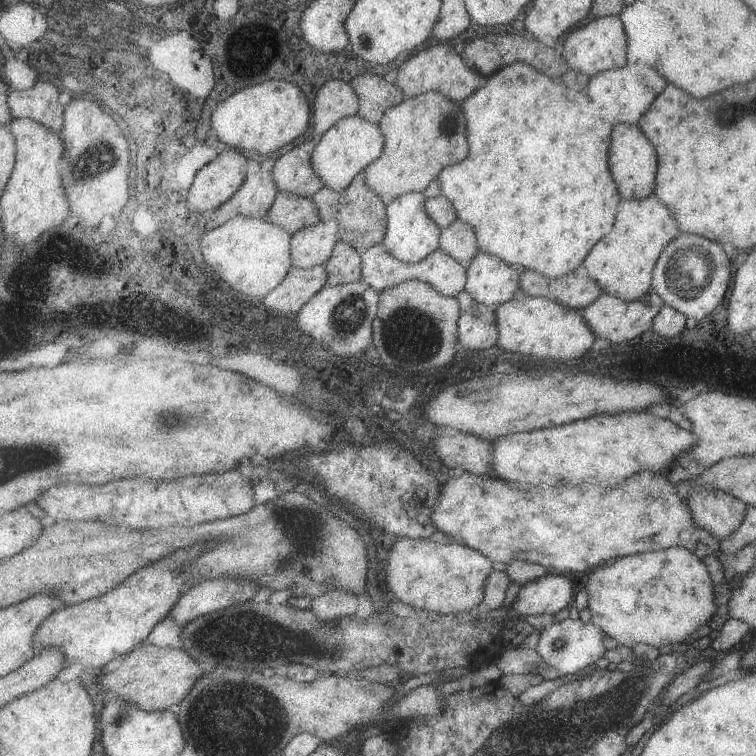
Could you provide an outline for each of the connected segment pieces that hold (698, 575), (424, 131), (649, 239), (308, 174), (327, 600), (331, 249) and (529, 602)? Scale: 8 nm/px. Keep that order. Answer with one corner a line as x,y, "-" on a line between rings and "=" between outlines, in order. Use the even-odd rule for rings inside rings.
669,547
657,551
645,551
616,558
609,566
595,567
585,578
585,590
588,596
590,622
613,638
618,645
633,647
637,643
645,643
652,647
663,647
666,644
685,642
687,638
717,610
713,584
705,564
691,552
681,547
=
426,92
406,98
399,106
386,110
379,126
386,136
385,152
364,171
367,186
375,189
385,204
390,205
398,196
410,192
423,192
447,166
469,158
470,141
463,105
449,100
443,93
=
655,195
641,200
623,200
619,218
583,259
581,272
598,281
602,292
609,296
627,302
641,299
651,287
652,270
659,252
679,234
677,223
=
315,137
295,145
275,161
272,171
280,192
311,198
325,186
311,162
318,142
=
337,588
326,595
313,600
312,609
315,616
323,622
337,622
345,618
358,616
360,597
355,596
351,590
=
330,220
303,228
291,240
291,256
295,267
302,269
325,265
334,255
339,238
339,222
=
552,572
549,576
522,585
511,606
525,619
533,615
554,615
567,608
573,596
575,582
572,576

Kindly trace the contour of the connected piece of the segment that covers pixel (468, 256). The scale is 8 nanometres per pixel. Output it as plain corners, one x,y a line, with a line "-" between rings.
461,219
442,229
440,249
466,266
482,251
475,228

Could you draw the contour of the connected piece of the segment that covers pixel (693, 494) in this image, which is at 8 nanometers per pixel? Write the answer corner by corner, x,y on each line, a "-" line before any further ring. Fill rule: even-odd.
693,488
687,496
689,512
695,524
707,530
717,544
737,530
748,505
719,490

